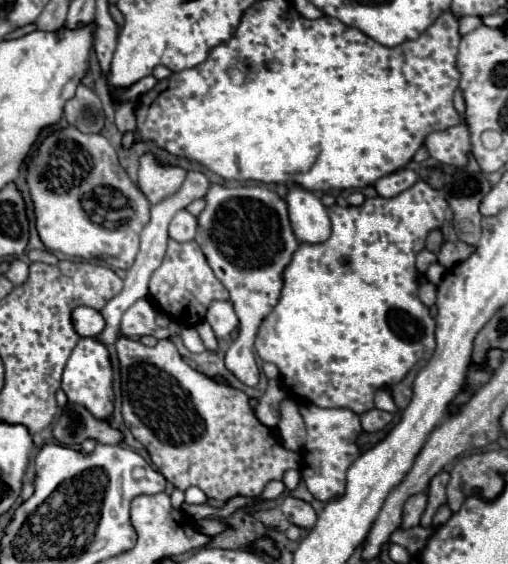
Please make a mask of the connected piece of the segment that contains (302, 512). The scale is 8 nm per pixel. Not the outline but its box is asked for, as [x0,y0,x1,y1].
[281,497,317,529]

